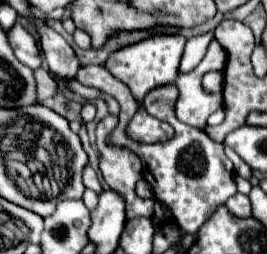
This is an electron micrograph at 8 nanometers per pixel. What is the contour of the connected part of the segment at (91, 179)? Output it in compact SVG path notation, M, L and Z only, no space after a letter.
M85 165L85 169L83 169L83 183L85 183L85 187L93 189L95 193L101 193L101 185L99 185L97 173L89 165Z

